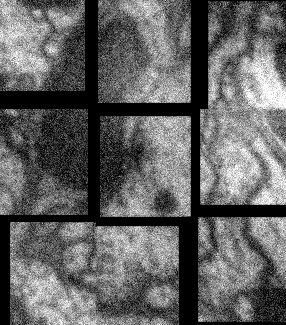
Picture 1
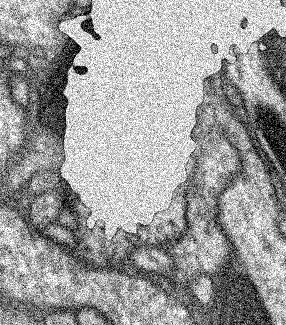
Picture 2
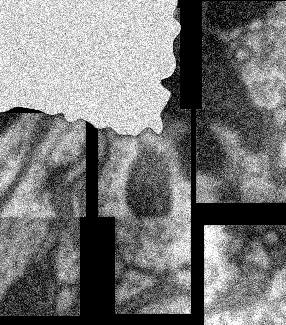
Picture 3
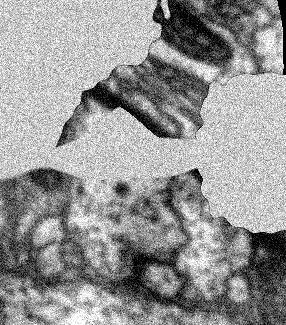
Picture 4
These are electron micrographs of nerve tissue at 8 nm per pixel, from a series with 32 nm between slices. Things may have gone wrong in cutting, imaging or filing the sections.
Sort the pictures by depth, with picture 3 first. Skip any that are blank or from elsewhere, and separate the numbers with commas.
3, 2, 1, 4

